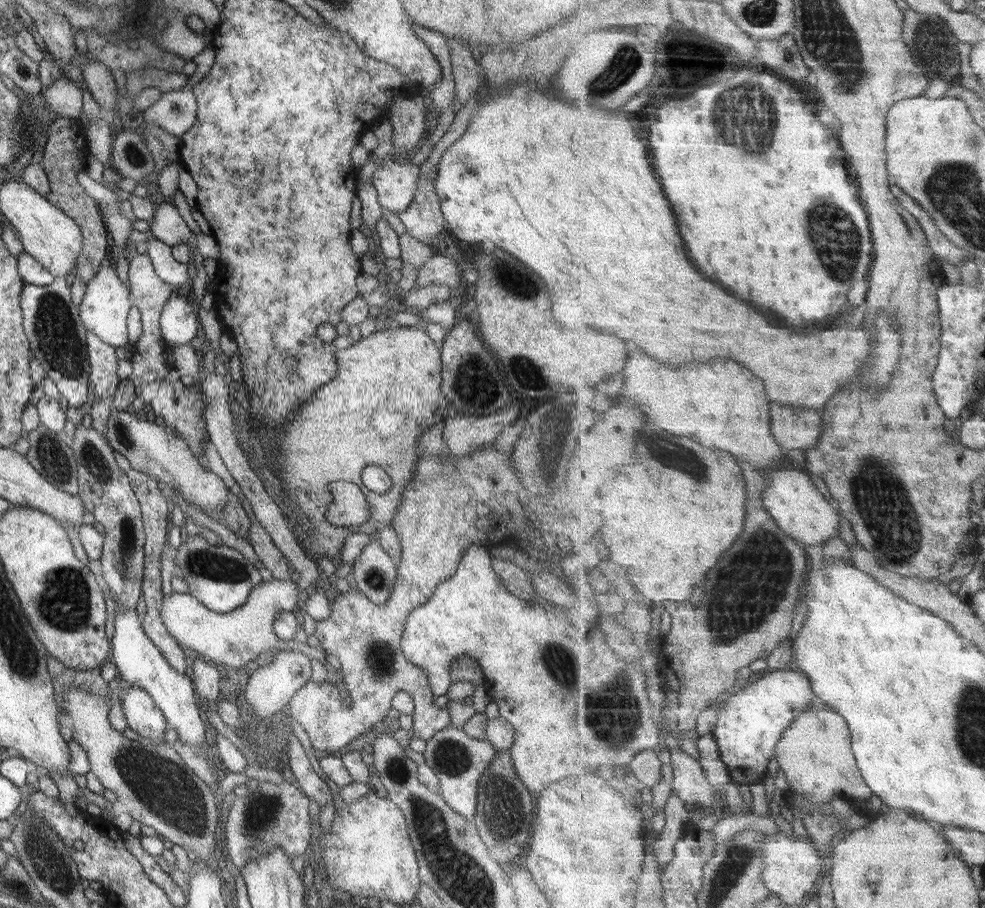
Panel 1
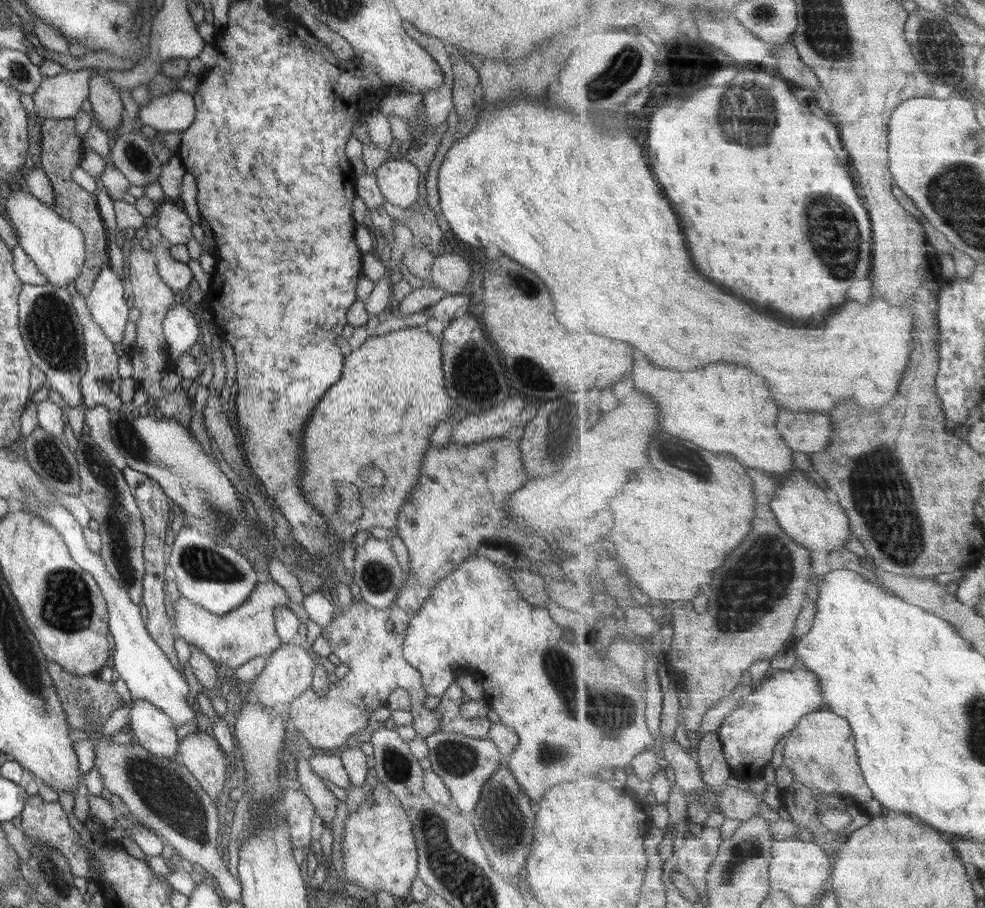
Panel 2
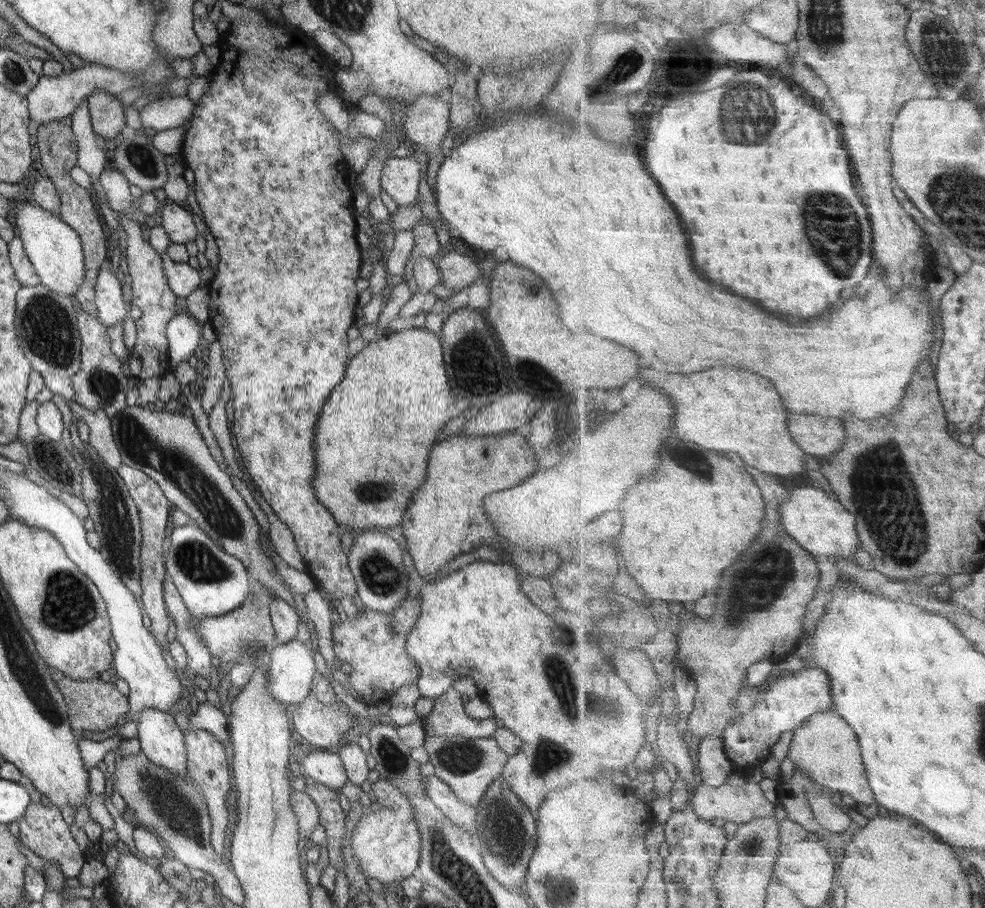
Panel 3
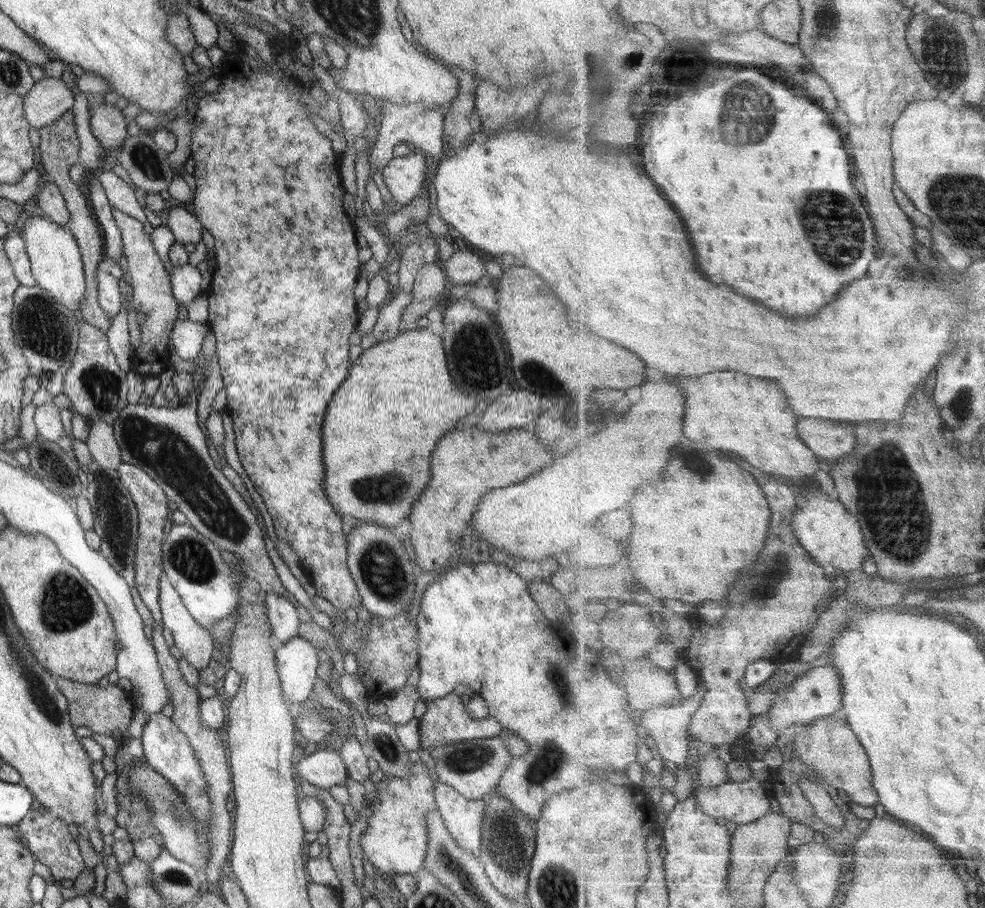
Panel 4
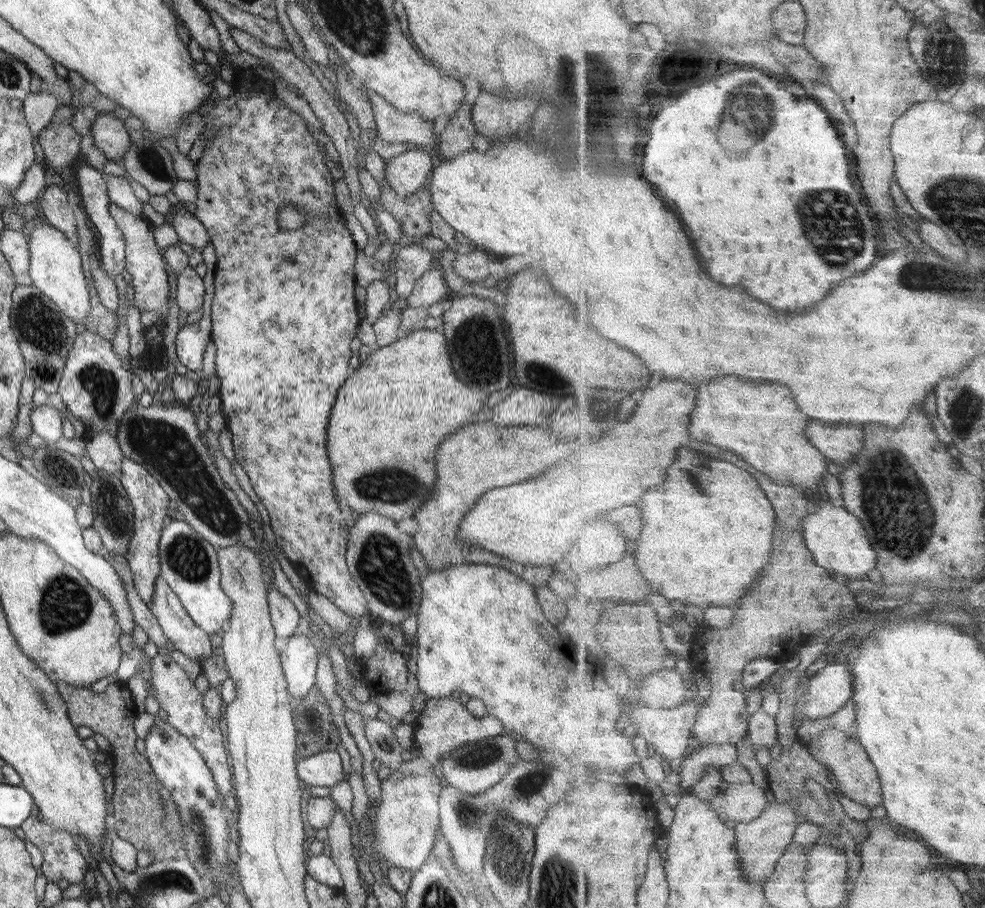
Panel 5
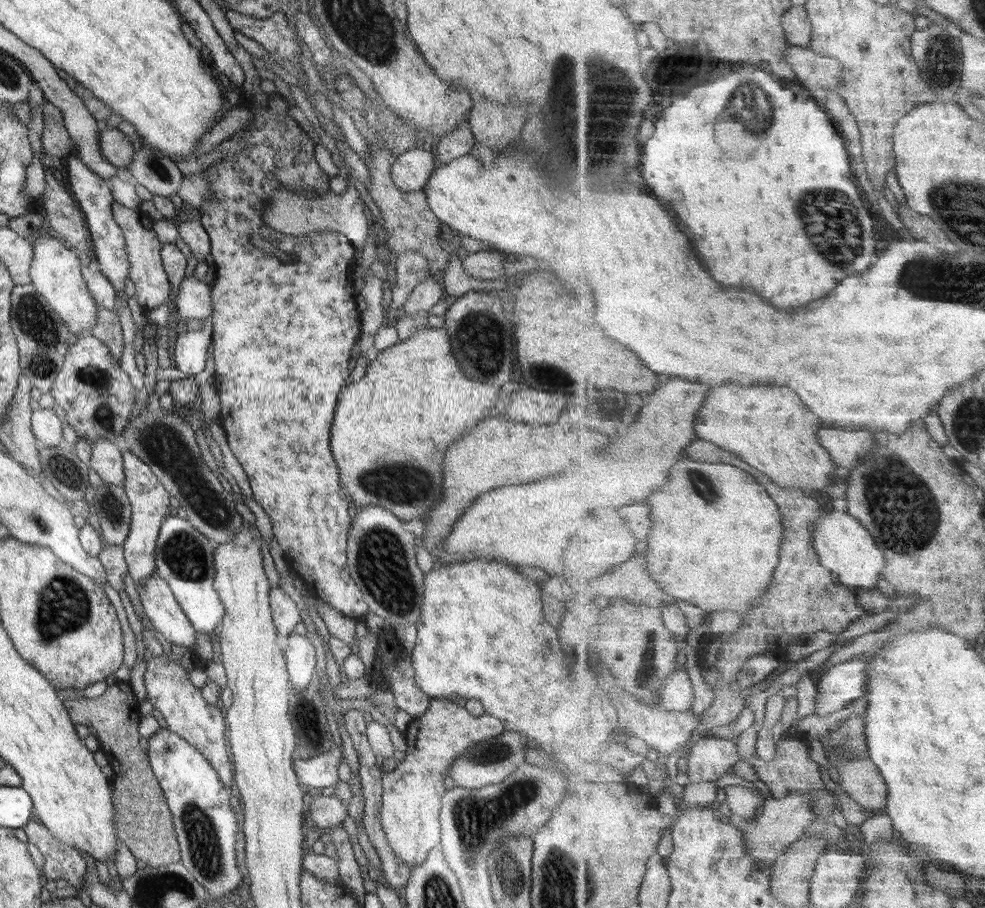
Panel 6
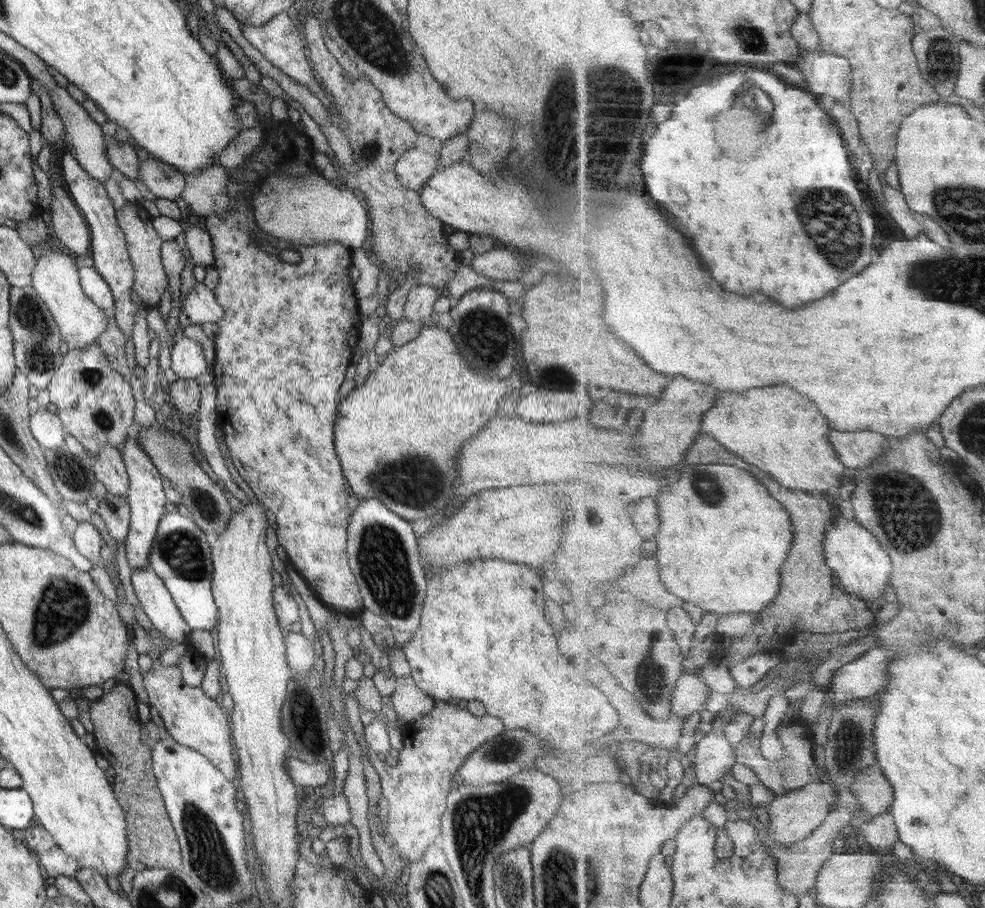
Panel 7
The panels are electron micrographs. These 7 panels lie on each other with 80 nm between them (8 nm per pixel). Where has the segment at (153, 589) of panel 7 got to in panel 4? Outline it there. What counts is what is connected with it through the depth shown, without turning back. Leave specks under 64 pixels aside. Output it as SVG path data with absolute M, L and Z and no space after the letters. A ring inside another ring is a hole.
M163 574L159 576L158 605L162 628L171 633L181 657L197 671L211 666L212 636L192 619Z

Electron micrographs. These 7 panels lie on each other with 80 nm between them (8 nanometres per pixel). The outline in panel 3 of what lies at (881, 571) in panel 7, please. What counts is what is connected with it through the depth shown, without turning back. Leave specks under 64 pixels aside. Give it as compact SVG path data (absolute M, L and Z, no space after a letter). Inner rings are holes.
M801 486L790 491L790 500L779 508L783 526L790 536L815 558L849 559L861 547L854 514L842 502L832 500L818 486Z

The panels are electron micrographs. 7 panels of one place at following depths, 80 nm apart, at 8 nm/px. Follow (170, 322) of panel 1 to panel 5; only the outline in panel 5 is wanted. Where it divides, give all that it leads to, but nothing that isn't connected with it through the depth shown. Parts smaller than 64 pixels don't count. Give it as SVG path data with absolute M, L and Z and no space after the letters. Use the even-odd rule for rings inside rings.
M207 316L201 318L201 328L194 323L178 330L174 340L175 354L177 360L188 370L188 374L199 375L203 350L209 341L209 318Z

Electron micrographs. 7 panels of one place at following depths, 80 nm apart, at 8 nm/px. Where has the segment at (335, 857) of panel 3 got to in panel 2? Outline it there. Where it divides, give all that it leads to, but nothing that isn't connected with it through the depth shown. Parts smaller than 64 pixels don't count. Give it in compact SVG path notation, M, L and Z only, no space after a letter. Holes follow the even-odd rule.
M297 756L296 775L300 784L300 791L309 800L309 803L314 807L315 814L321 818L322 826L331 829L333 824L333 816L337 808L338 800L335 796L323 785L321 779L309 766L307 756Z

